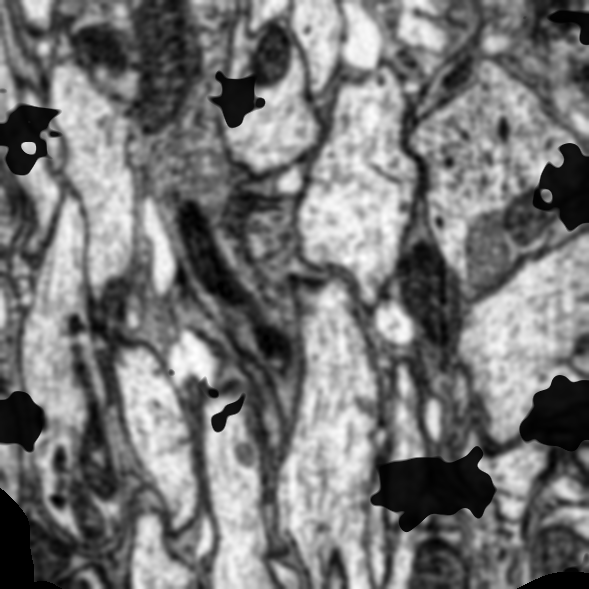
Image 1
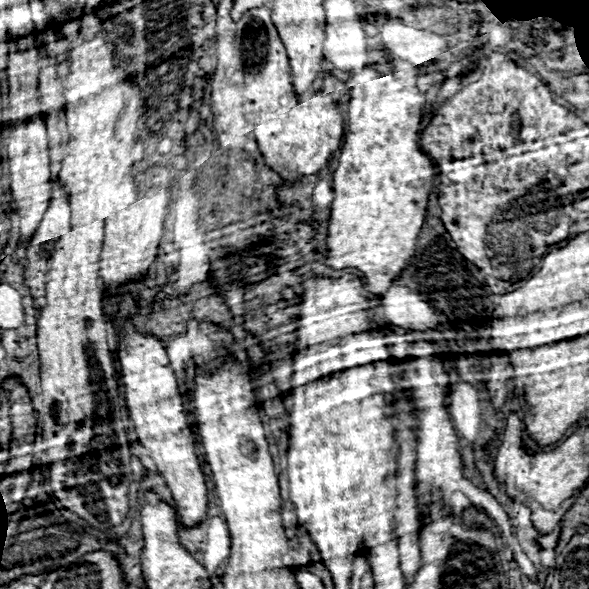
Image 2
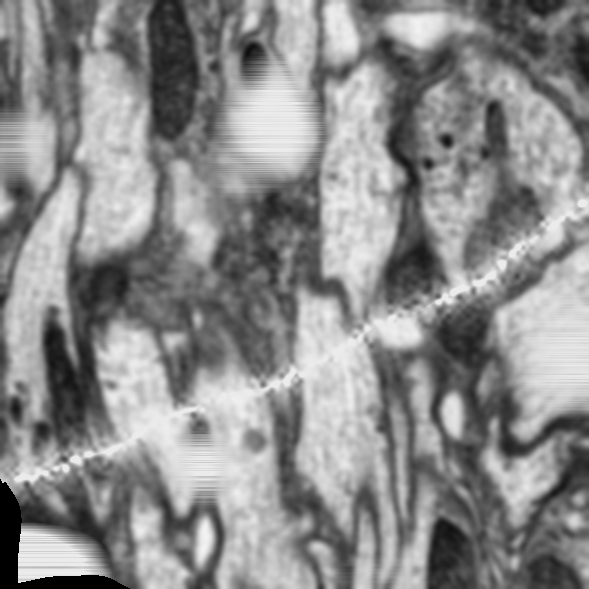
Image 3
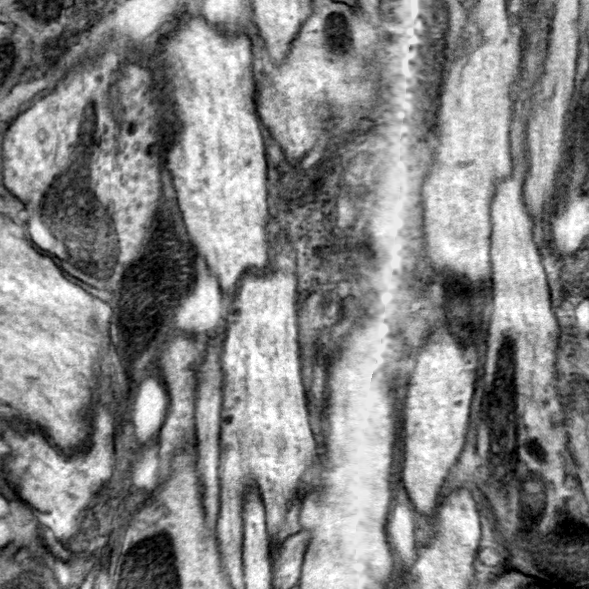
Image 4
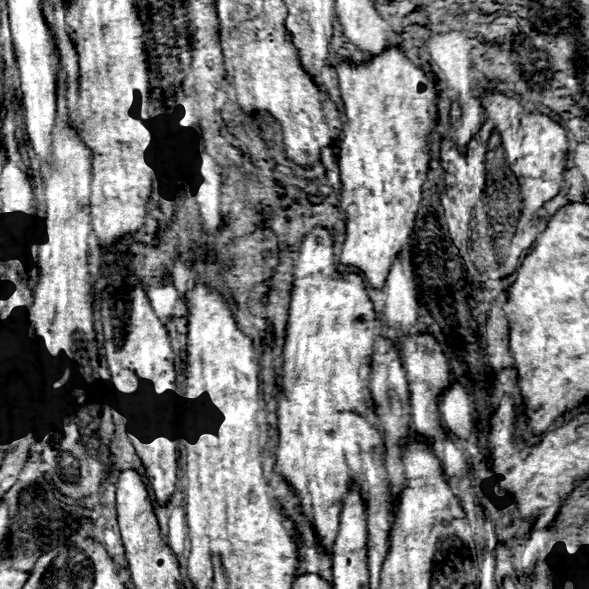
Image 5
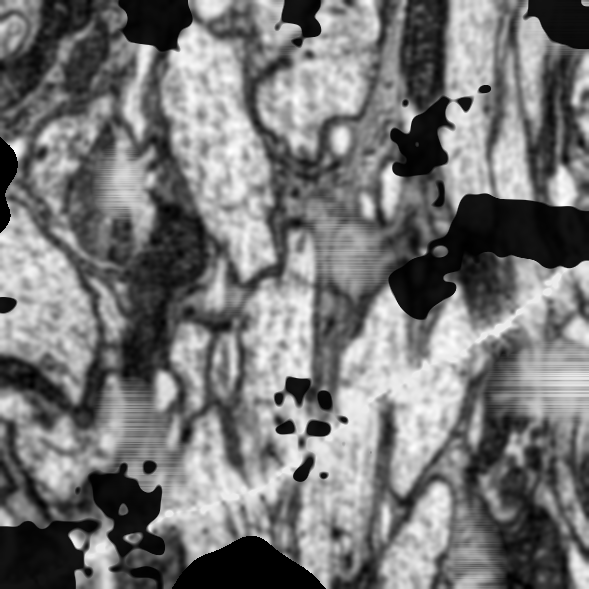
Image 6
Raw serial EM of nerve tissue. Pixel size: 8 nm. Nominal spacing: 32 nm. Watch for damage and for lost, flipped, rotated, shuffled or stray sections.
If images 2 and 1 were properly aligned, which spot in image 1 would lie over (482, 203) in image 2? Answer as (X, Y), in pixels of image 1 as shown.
(468, 206)

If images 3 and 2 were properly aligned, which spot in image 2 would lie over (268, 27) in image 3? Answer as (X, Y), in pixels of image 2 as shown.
(272, 5)

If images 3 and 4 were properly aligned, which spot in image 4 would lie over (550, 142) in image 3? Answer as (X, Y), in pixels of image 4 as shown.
(36, 136)

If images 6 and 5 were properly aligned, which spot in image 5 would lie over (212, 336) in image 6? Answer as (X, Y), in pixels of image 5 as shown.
(402, 343)

